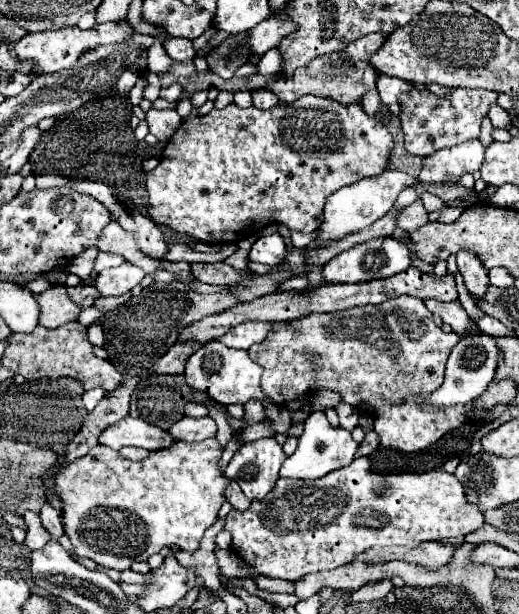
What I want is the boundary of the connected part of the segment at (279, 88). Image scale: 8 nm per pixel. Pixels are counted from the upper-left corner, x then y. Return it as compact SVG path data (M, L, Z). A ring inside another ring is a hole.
M369 34L365 38L359 38L357 42L349 44L345 50L337 54L325 54L321 58L315 58L309 68L301 68L293 74L293 78L279 78L275 80L269 90L277 94L277 98L285 104L291 104L299 100L305 94L321 96L321 98L331 98L341 104L355 104L361 102L363 94L369 90L377 88L377 80L381 76L379 70L375 70L369 62L369 58L387 42L387 34Z

